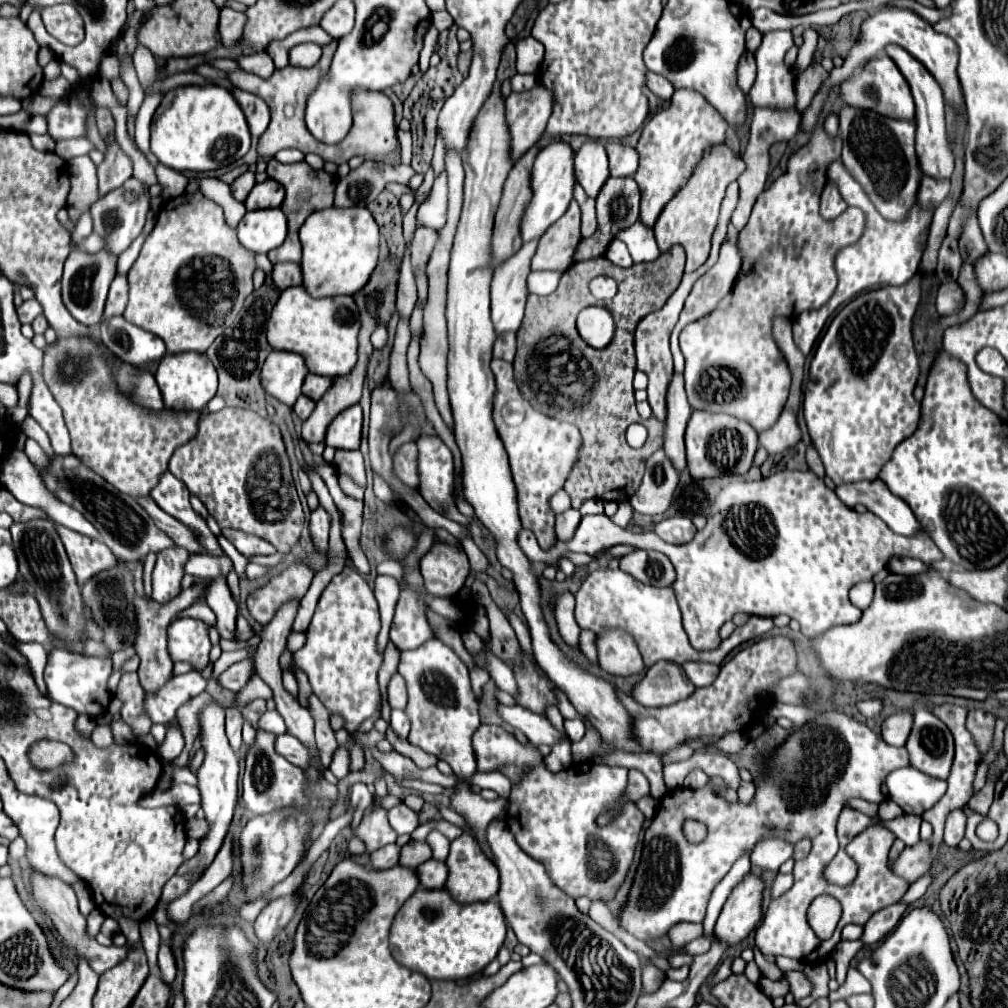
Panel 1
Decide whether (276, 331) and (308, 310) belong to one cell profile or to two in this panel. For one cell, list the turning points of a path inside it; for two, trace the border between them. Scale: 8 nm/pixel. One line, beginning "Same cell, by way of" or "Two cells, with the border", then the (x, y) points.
Same cell, by way of (294, 312)

